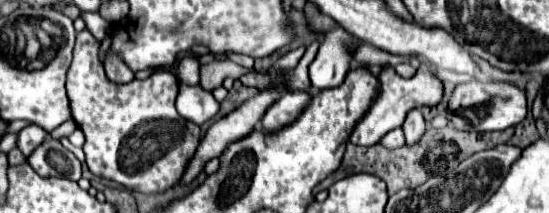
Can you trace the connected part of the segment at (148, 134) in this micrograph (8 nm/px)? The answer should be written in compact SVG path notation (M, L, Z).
M87 29L77 33L73 63L67 73L67 95L71 99L71 111L73 111L75 123L85 133L83 151L87 157L87 165L91 173L95 173L97 177L117 181L127 189L133 189L139 193L167 191L177 183L177 179L181 179L187 159L195 153L195 147L201 141L199 127L191 121L185 121L181 115L177 115L175 97L177 97L179 81L171 71L157 71L143 81L133 79L131 83L113 83L107 79L103 71L99 47L101 43Z

